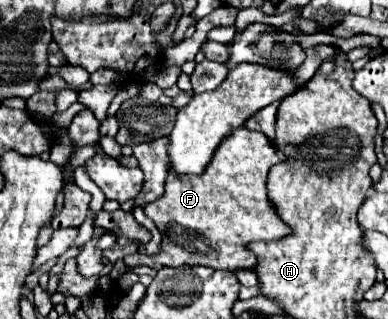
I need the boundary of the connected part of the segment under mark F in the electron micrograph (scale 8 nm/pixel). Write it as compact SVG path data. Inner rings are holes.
M239 127L219 143L219 149L215 149L211 163L201 175L179 175L171 169L163 197L145 205L145 215L163 235L161 249L155 255L137 251L123 259L125 265L129 269L139 265L153 269L161 269L163 265L205 265L229 271L255 267L255 255L245 249L245 243L281 239L291 233L269 203L265 187L269 167L279 161L277 151L263 133Z

